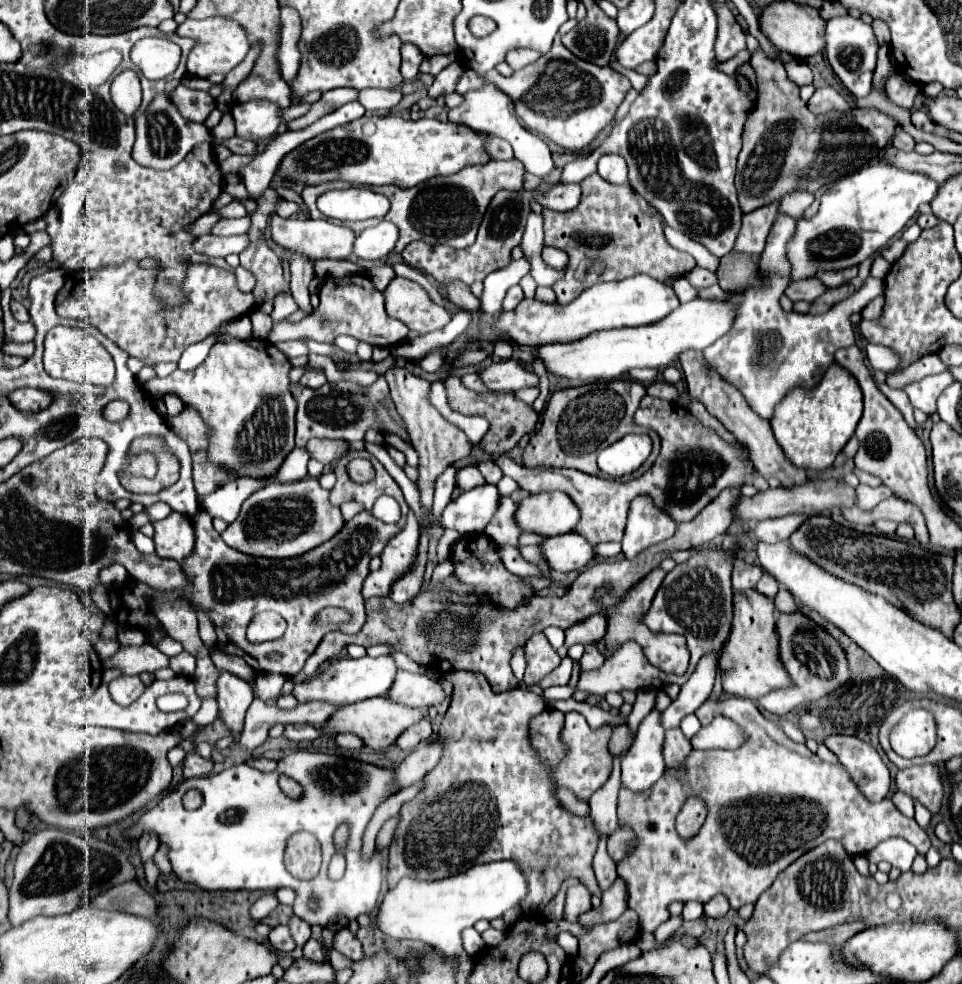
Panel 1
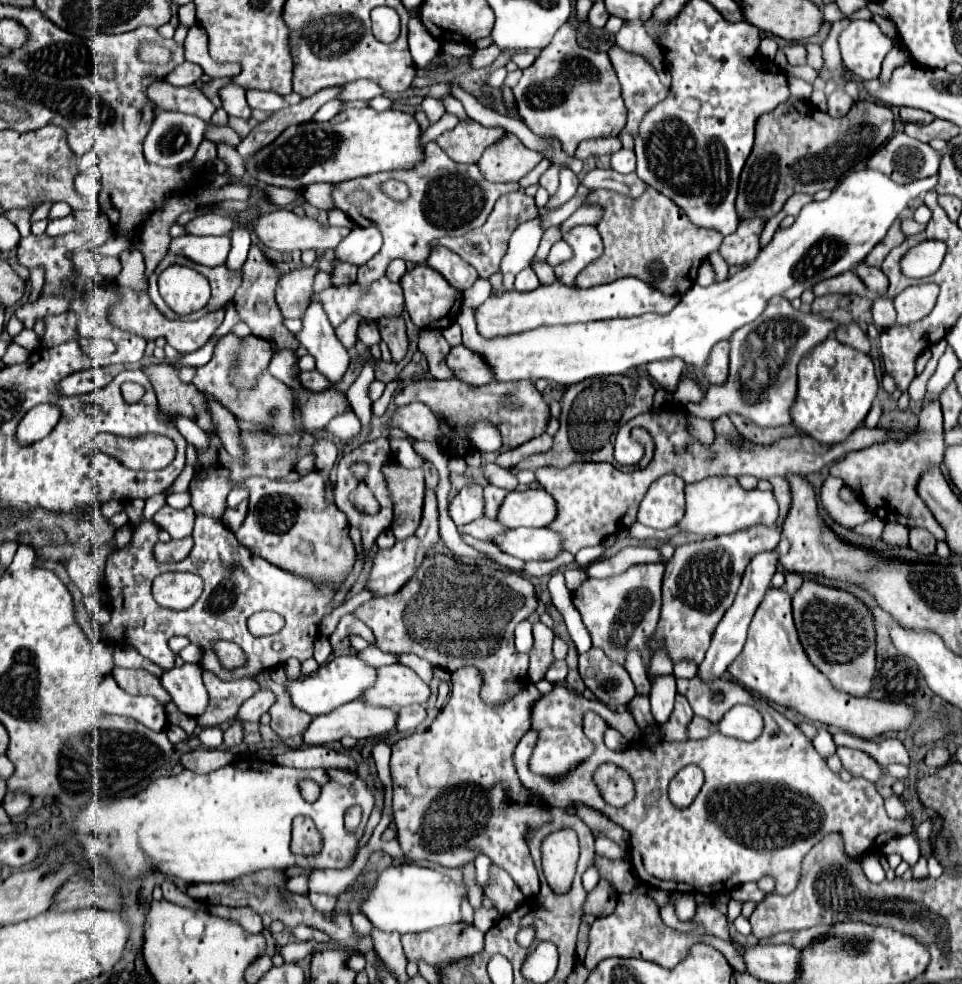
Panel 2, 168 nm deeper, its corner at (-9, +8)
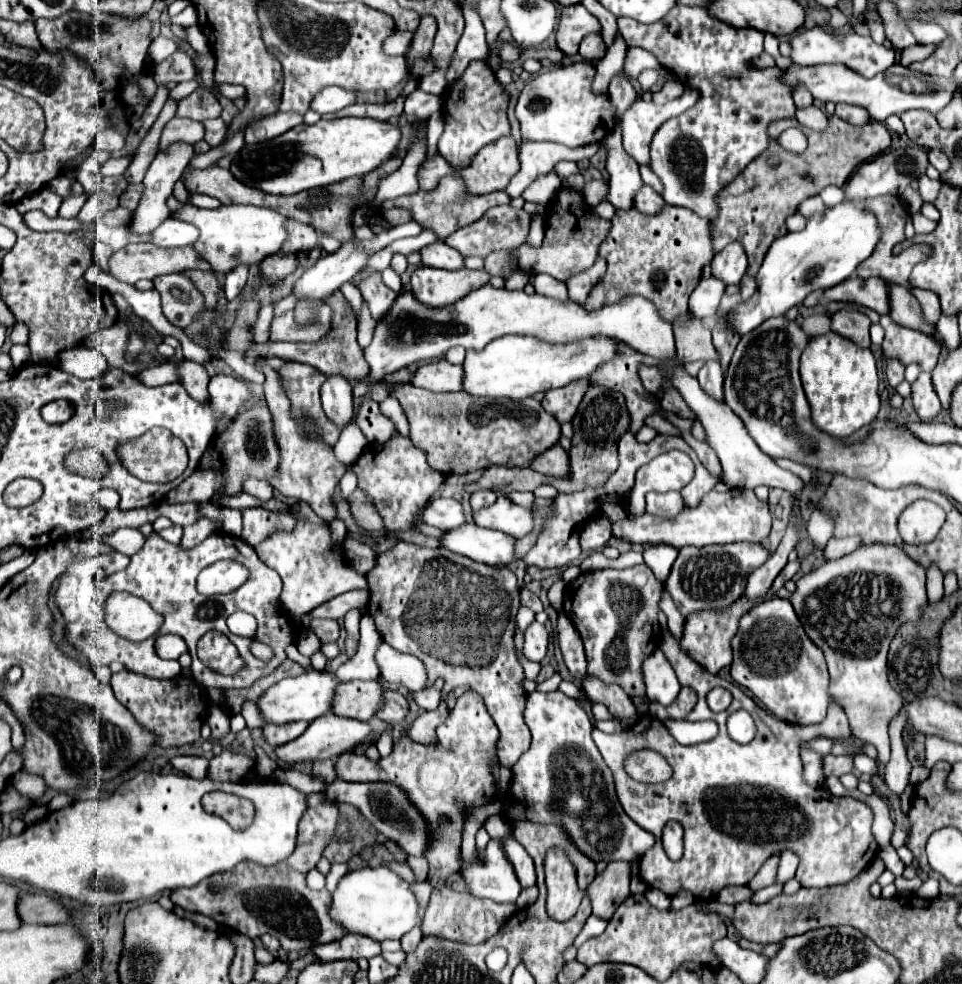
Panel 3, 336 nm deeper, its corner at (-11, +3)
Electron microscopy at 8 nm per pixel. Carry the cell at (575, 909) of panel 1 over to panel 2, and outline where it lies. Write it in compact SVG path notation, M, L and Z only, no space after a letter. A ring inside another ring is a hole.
M600 880L598 886L592 892L588 892L588 898L586 898L584 906L582 906L582 912L592 914L596 918L606 916L616 906L616 900L618 900L616 890L606 880Z

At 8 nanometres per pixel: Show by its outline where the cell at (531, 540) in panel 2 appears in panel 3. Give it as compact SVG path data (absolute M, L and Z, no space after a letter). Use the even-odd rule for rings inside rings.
M462 523L456 529L446 531L438 539L440 547L464 555L472 561L504 567L514 559L514 539L506 537L504 533L482 529L474 523Z

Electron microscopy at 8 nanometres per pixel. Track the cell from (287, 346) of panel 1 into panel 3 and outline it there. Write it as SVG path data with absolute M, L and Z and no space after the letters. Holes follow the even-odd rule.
M332 375L322 385L322 409L334 425L338 427L348 425L348 421L354 415L354 397L352 387L344 377Z

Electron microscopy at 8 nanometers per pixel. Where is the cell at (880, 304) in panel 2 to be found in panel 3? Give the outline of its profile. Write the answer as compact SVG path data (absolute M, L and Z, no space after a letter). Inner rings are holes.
M882 315L880 325L886 331L882 349L886 359L898 359L902 365L918 363L922 371L932 371L940 355L940 343L934 337L896 325L890 315Z

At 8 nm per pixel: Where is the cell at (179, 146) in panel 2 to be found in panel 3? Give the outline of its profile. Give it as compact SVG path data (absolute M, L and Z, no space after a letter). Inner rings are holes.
M174 143L174 145L170 145L166 151L162 151L162 153L158 153L158 155L154 157L154 161L150 163L150 167L148 167L148 171L146 171L146 177L144 177L144 181L142 181L142 183L144 183L144 193L142 193L142 197L140 197L140 203L138 203L138 207L136 207L136 211L134 211L132 221L126 225L126 229L128 229L130 233L134 233L134 235L148 235L148 233L152 233L162 221L168 219L170 209L168 209L168 205L166 205L166 199L172 195L174 183L182 177L182 173L184 173L184 169L186 169L186 165L188 165L188 161L190 161L192 155L194 155L192 145L188 145L188 143Z

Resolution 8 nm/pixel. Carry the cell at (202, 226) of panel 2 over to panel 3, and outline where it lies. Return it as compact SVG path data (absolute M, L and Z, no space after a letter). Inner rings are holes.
M166 219L158 229L152 231L152 245L166 249L192 245L196 239L198 239L198 229L194 229L194 225L174 219Z

